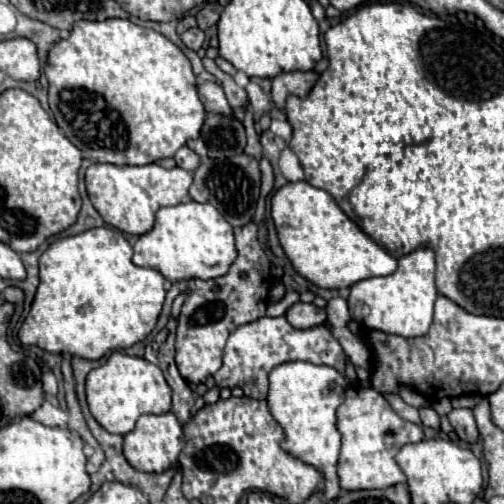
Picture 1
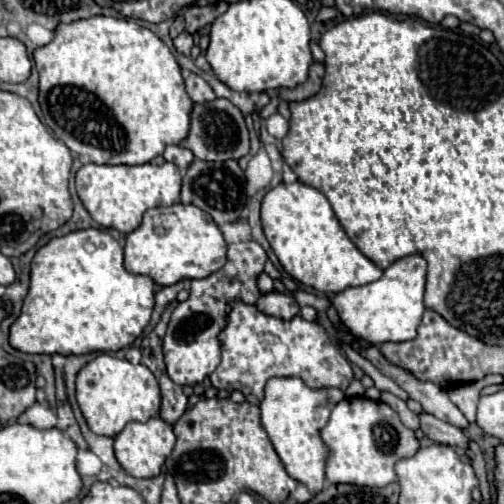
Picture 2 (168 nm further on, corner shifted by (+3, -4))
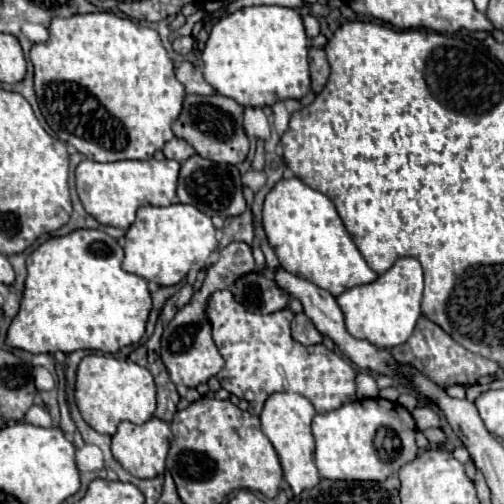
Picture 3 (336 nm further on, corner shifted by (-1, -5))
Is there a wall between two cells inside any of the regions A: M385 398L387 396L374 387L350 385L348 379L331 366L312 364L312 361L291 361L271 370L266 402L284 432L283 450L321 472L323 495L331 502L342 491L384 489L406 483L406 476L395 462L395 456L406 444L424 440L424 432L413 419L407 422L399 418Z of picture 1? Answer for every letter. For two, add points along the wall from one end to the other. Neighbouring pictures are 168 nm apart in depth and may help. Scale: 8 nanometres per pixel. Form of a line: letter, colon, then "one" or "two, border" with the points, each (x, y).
A: two, border (349, 384), (335, 411), (335, 425), (340, 436), (336, 475), (342, 490)

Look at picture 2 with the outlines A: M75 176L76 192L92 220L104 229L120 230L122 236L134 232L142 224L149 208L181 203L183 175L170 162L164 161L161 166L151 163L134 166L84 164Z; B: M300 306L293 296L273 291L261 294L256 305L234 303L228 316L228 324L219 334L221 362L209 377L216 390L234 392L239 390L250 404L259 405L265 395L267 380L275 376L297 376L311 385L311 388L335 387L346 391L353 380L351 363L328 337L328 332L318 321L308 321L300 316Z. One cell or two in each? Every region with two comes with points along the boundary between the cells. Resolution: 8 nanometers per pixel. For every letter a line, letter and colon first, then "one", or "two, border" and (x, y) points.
A: one
B: two, border (254, 305), (267, 315), (279, 319), (290, 319), (299, 315)

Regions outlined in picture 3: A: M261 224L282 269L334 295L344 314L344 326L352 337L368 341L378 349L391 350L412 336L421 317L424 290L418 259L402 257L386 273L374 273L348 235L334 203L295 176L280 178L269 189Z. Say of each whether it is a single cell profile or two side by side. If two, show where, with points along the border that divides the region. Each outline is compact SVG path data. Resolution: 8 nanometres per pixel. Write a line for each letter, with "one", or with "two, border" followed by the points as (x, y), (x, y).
A: two, border (378, 275), (374, 280), (366, 284), (358, 284), (346, 288), (334, 297)

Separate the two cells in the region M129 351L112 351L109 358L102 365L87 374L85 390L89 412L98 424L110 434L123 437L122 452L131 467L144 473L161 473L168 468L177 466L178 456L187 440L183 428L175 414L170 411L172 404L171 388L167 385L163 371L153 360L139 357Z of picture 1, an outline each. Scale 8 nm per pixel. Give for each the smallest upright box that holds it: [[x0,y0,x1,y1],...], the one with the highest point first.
[[85,351,172,437],[122,411,187,473]]

